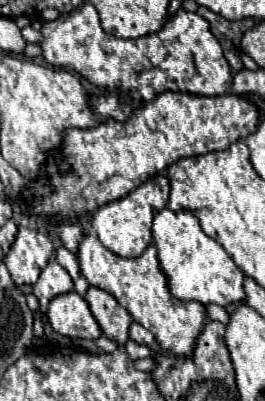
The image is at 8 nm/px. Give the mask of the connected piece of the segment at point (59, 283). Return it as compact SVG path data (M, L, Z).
M50 259L50 263L46 265L46 269L40 273L38 283L34 283L34 295L40 301L40 313L48 311L48 303L62 295L62 293L70 293L74 289L74 283L68 275L68 271L64 267L60 267L56 263L56 259Z

